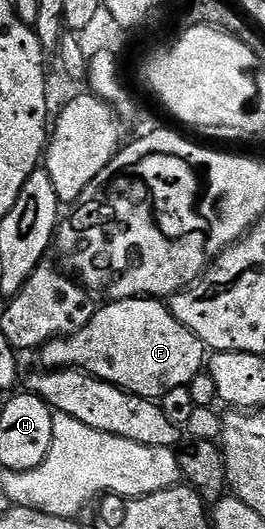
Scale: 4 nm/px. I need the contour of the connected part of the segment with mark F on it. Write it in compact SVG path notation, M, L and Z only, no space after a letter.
M128 298L127 300L119 300L118 302L106 301L102 308L94 309L93 318L83 327L82 330L76 330L74 334L63 338L54 338L52 342L46 342L40 347L39 355L41 354L41 366L45 368L76 368L85 371L86 374L93 374L96 378L103 379L104 382L109 382L113 386L120 386L123 390L128 390L131 394L139 394L142 398L153 398L161 396L157 394L165 394L168 390L177 390L188 387L189 381L199 373L202 373L203 367L207 362L207 348L203 345L191 331L183 324L179 324L179 320L175 320L175 316L169 311L168 305L164 301L155 298Z

